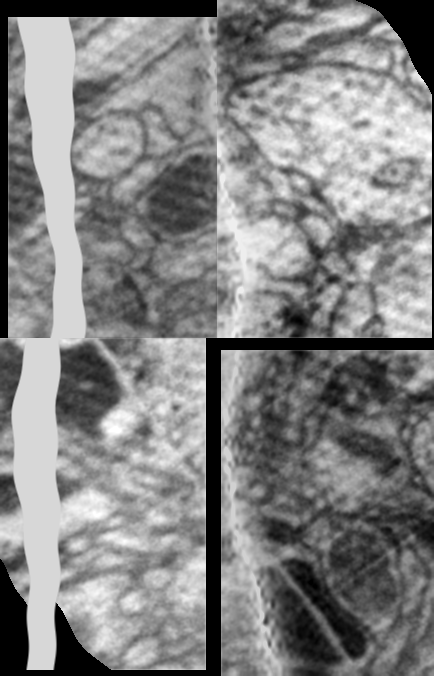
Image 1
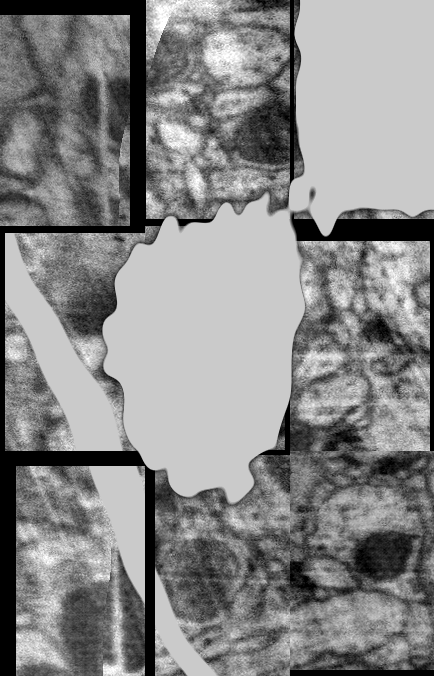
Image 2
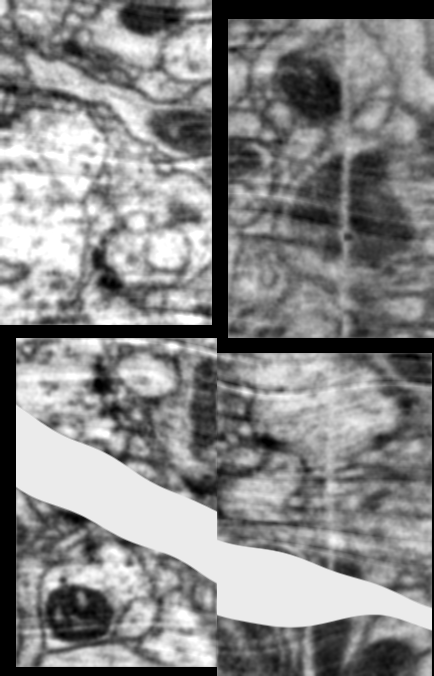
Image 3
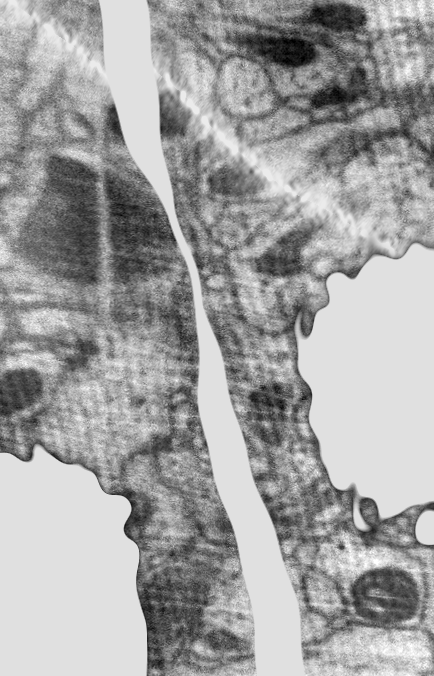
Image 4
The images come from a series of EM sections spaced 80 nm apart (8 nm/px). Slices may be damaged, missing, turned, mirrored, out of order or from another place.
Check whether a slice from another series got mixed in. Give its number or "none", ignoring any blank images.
none

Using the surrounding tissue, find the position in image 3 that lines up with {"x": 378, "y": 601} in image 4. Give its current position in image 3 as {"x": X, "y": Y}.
{"x": 85, "y": 620}

